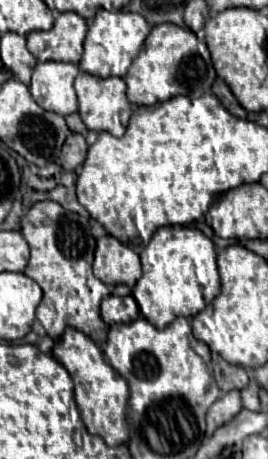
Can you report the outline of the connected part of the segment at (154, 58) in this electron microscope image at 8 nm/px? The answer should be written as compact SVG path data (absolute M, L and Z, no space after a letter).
M162 23L154 27L144 43L140 55L132 61L124 81L128 85L128 99L136 105L154 105L160 101L168 101L176 95L200 97L210 91L216 81L216 71L208 65L198 53L198 39L192 31L182 29L172 23Z

